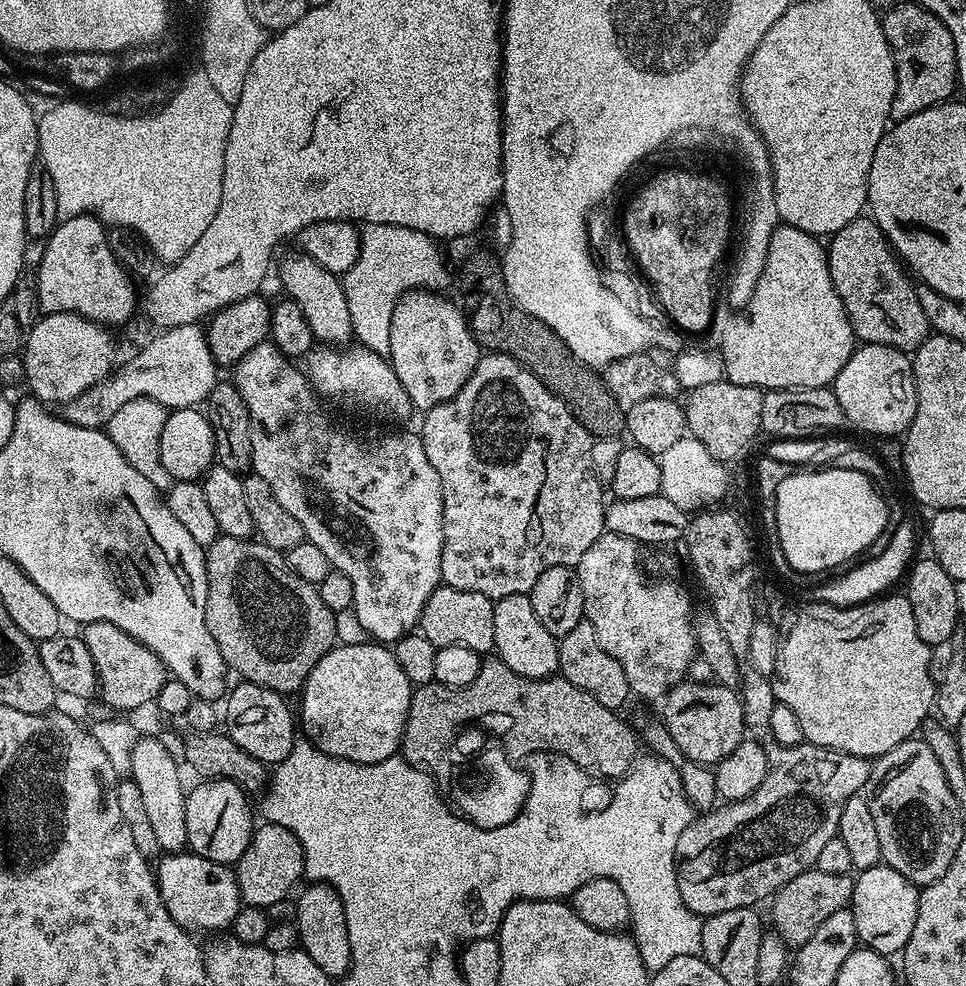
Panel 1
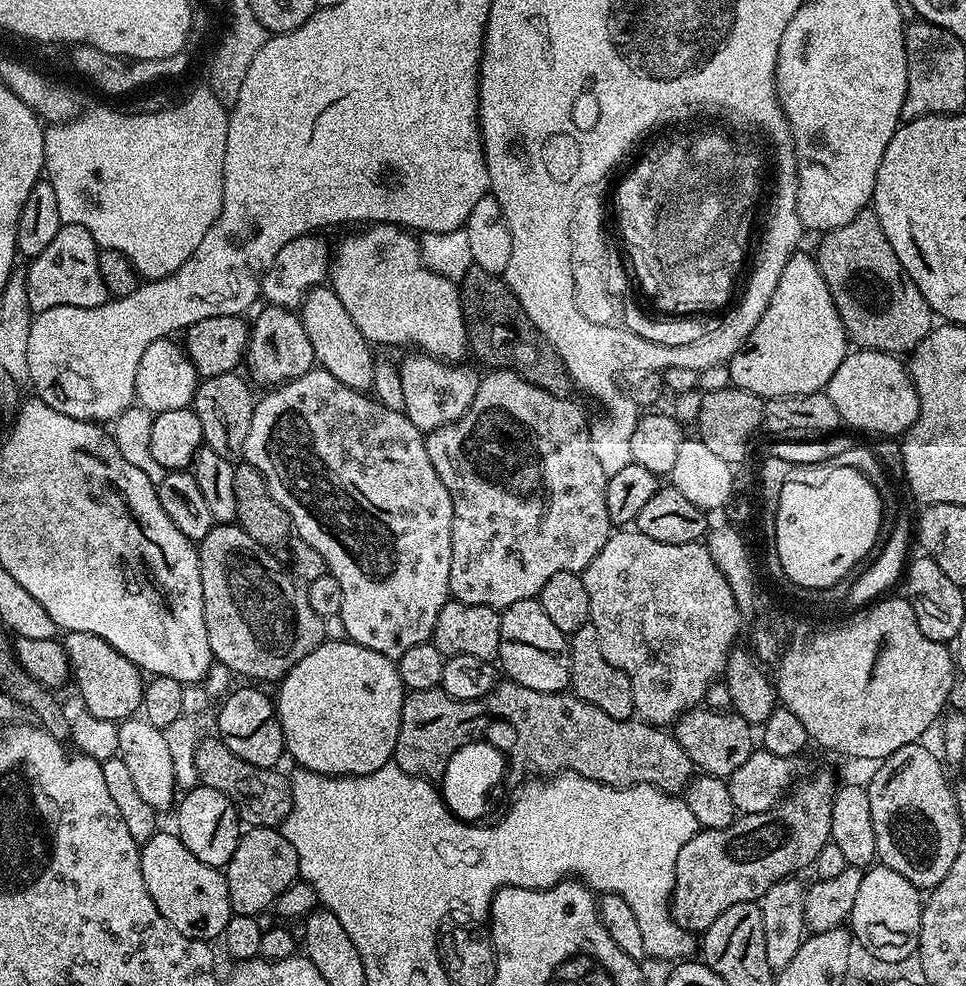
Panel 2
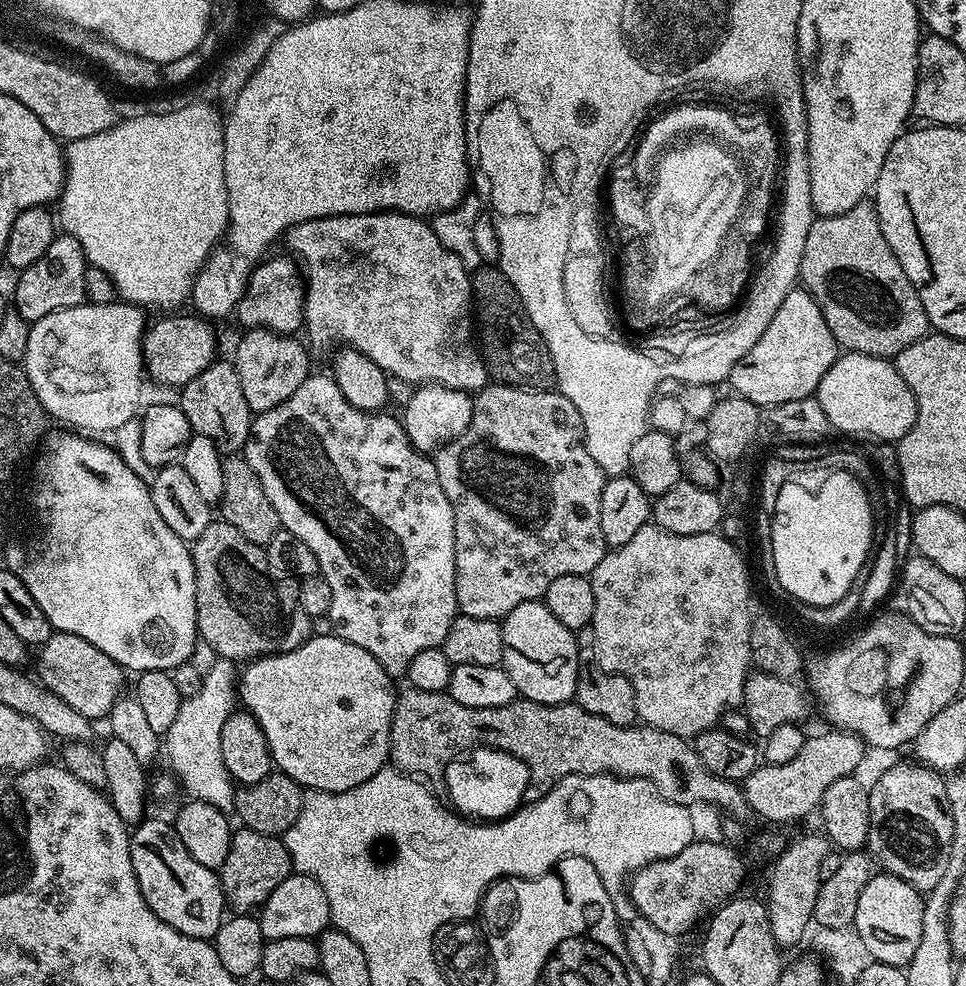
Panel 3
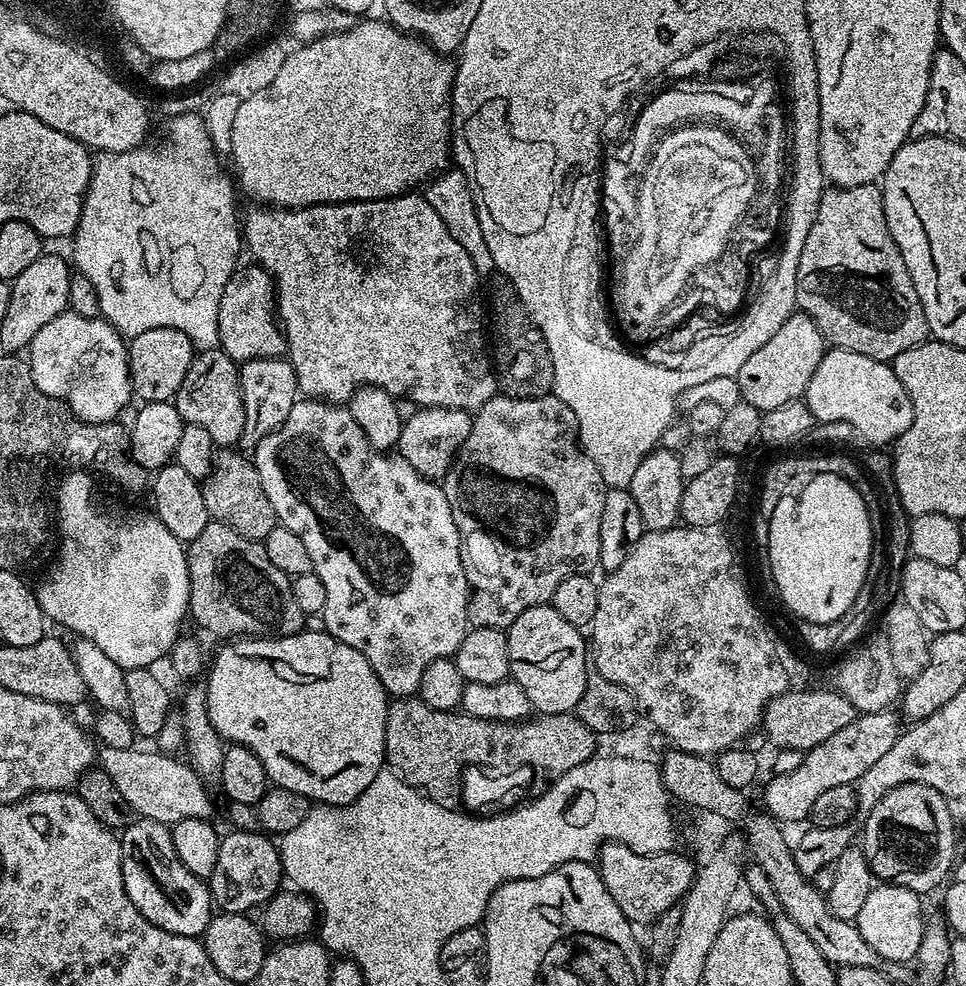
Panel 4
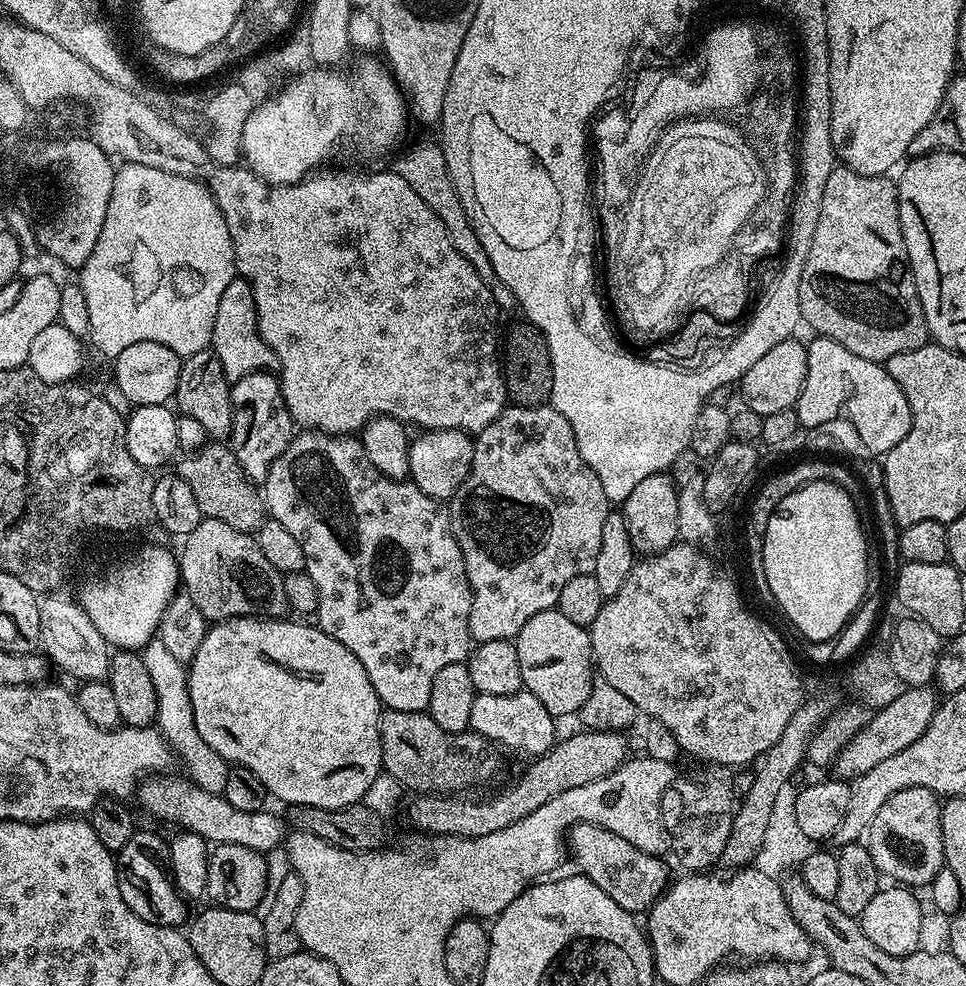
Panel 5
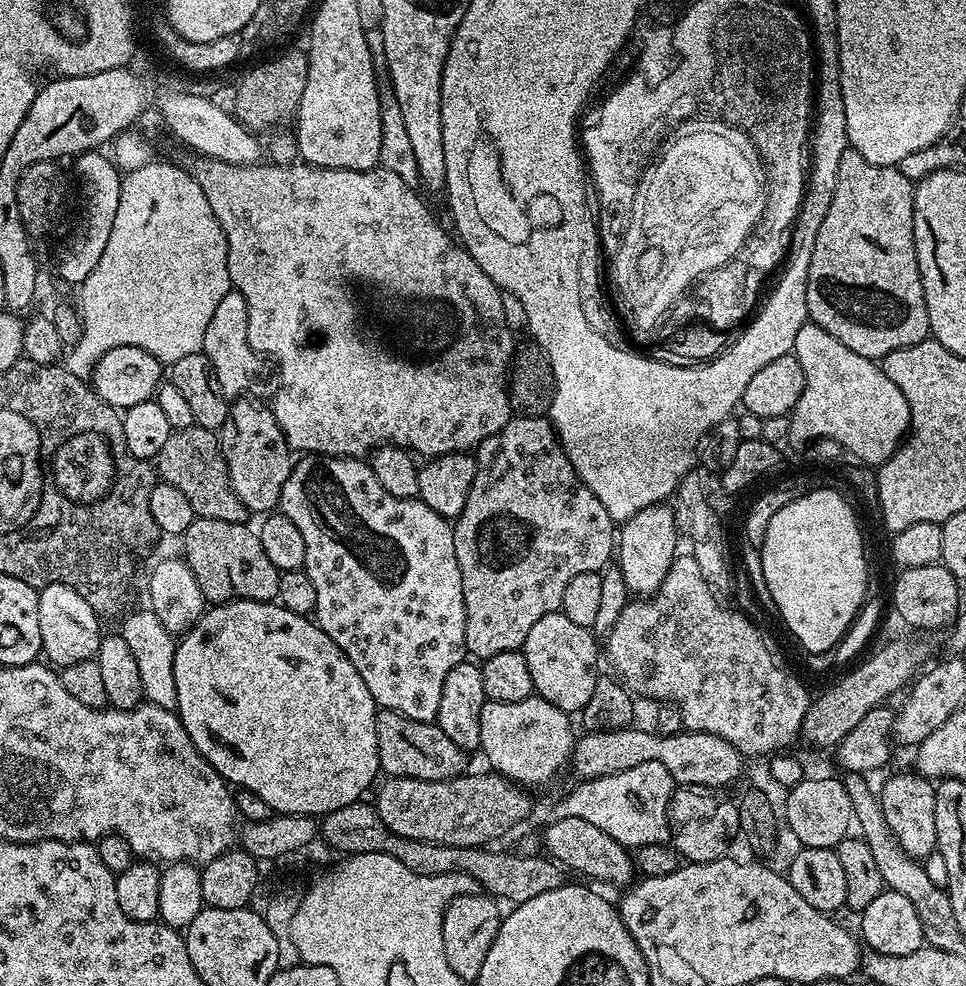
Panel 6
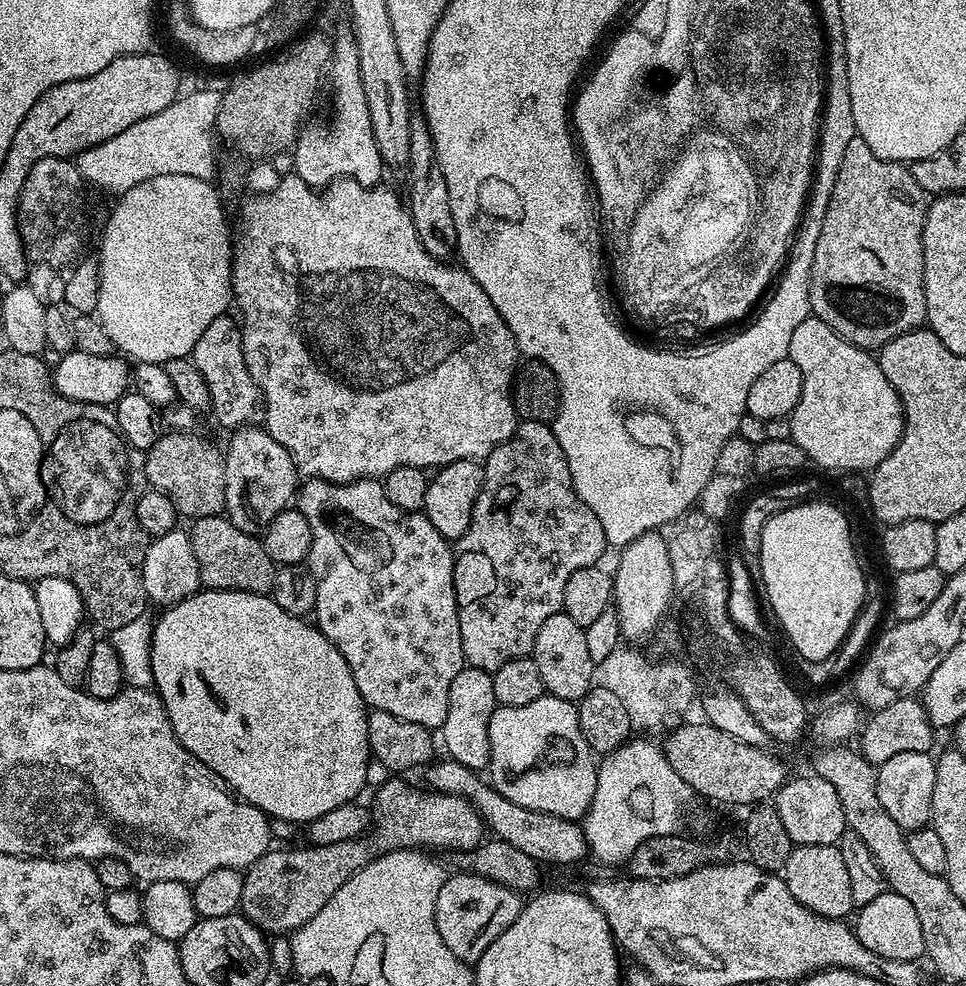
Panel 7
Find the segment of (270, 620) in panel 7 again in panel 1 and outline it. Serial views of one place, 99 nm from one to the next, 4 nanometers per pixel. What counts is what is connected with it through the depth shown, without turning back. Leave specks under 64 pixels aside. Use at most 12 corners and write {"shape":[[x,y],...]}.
{"shape":[[333,646],[298,693],[307,743],[377,764],[414,686],[391,647]]}

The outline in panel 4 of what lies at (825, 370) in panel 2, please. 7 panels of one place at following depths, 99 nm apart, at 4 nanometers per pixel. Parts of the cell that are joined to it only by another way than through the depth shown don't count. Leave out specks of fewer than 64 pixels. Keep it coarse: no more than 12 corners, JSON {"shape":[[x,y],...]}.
{"shape":[[793,312],[736,372],[761,414],[801,399],[826,341]]}

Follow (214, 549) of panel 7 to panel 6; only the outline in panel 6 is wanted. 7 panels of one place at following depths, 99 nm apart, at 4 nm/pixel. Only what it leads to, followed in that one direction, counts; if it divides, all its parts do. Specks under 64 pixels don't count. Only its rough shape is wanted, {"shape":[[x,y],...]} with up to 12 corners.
{"shape":[[199,517],[183,559],[209,605],[276,600],[279,570],[247,523]]}

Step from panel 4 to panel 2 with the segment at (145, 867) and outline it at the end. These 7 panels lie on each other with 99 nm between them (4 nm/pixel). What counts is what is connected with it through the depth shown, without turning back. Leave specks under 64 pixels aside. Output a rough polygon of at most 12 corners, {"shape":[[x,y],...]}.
{"shape":[[172,830],[140,845],[142,882],[186,938],[223,937],[234,913],[221,869]]}

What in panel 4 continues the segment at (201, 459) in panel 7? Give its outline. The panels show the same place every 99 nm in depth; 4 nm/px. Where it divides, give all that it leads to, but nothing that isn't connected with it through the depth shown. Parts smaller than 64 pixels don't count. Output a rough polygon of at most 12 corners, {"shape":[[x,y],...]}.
{"shape":[[220,448],[202,482],[212,520],[263,542],[278,527],[243,451]]}

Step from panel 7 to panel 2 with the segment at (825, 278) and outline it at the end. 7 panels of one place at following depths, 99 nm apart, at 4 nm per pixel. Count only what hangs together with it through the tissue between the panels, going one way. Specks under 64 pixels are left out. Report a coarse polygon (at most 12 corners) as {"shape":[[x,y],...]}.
{"shape":[[871,207],[814,259],[849,341],[911,353],[934,313]]}

